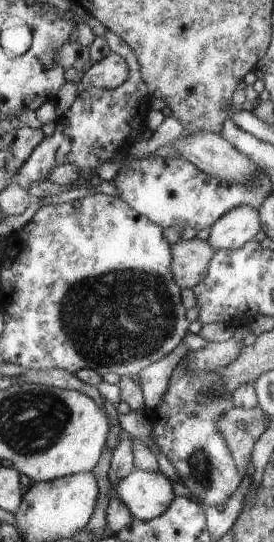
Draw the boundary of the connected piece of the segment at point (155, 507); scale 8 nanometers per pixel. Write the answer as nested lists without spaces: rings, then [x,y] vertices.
[[[137,469],[117,484],[116,495],[130,509],[134,519],[141,521],[162,516],[175,499],[170,478]]]

